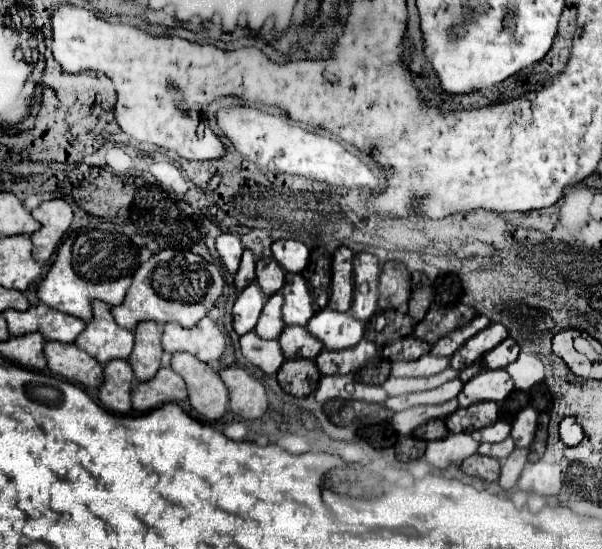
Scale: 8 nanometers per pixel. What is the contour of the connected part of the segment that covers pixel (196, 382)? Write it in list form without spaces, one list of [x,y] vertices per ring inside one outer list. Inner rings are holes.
[[[177,352],[171,358],[171,368],[187,384],[189,404],[207,420],[217,420],[227,412],[229,396],[219,374],[191,354]]]

